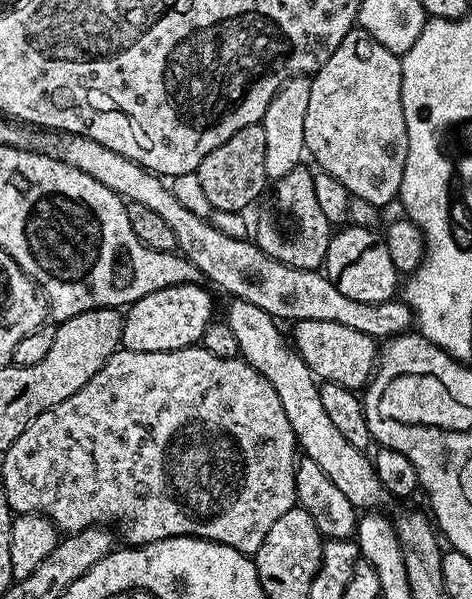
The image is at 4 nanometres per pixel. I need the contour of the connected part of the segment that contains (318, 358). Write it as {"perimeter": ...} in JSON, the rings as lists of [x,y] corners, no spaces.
{"perimeter":[[[320,319],[297,322],[293,329],[293,348],[302,356],[304,363],[314,372],[319,382],[340,383],[355,391],[365,390],[369,385],[380,356],[380,345],[375,338],[364,335],[364,331],[352,331],[352,327]]]}

